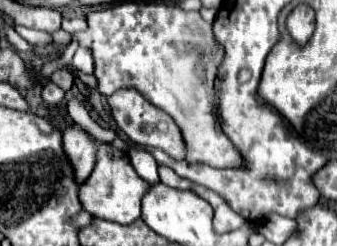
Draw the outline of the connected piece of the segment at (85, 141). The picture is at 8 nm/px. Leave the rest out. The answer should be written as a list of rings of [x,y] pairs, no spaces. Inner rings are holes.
[[[81,126],[65,128],[63,148],[75,168],[75,176],[77,176],[79,184],[83,184],[89,178],[89,174],[93,172],[93,164],[97,162],[99,146],[101,146],[101,140],[91,136],[85,128],[81,128]]]

